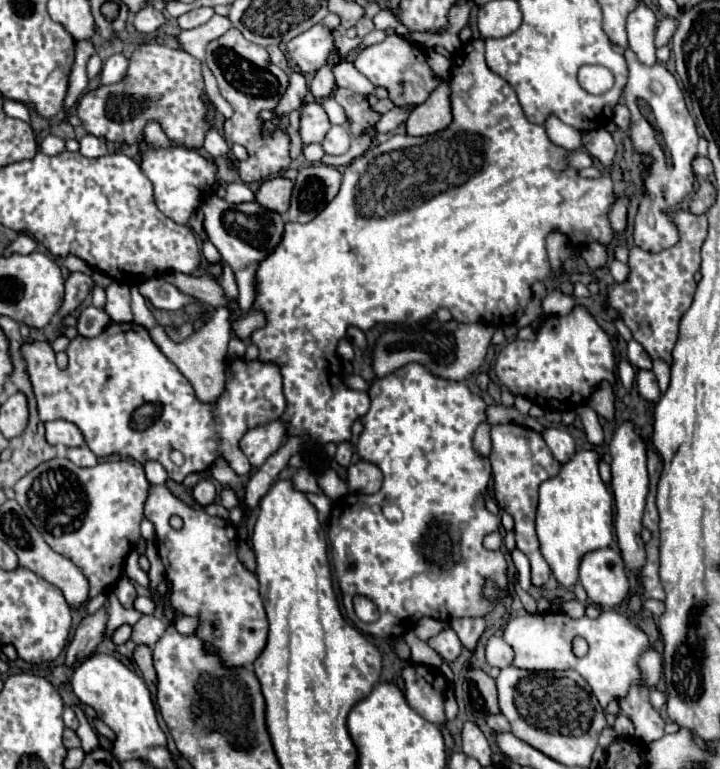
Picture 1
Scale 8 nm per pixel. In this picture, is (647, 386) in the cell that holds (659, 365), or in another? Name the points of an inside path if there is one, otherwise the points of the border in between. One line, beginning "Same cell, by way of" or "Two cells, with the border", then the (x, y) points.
Two cells, with the border (652, 371), (656, 375), (661, 393)

